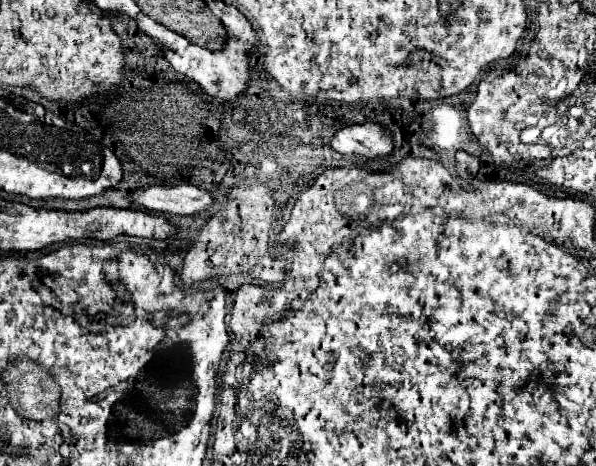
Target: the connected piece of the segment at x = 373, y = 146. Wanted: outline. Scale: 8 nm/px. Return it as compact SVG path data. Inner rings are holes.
M366 122L338 130L332 138L332 148L338 154L378 160L392 154L394 138L384 130L382 124Z

